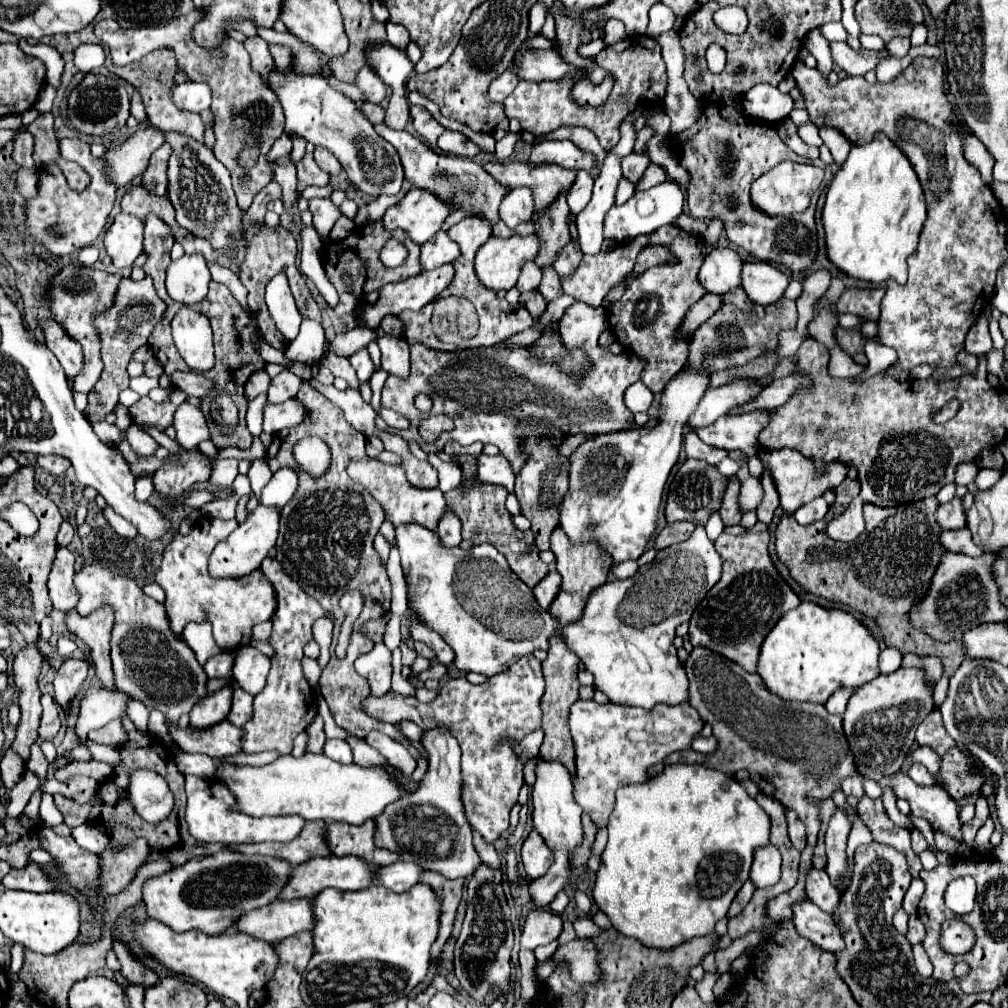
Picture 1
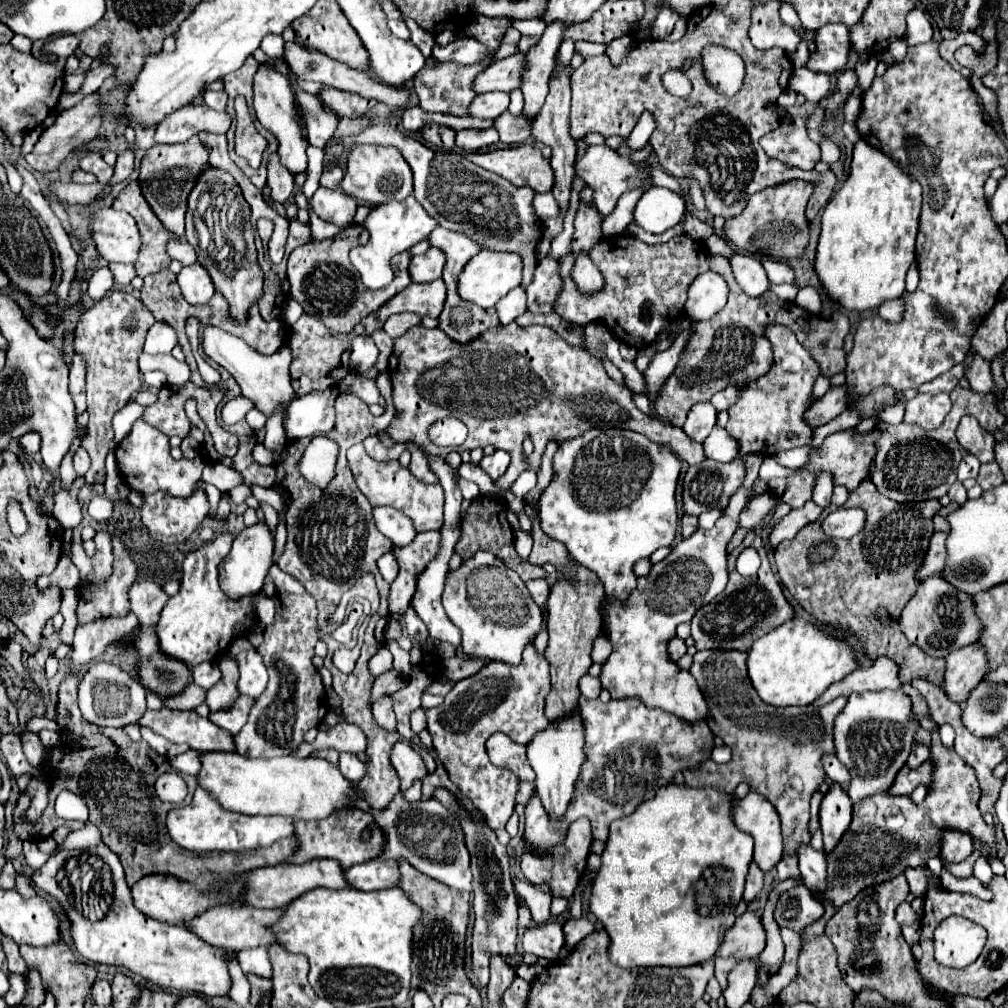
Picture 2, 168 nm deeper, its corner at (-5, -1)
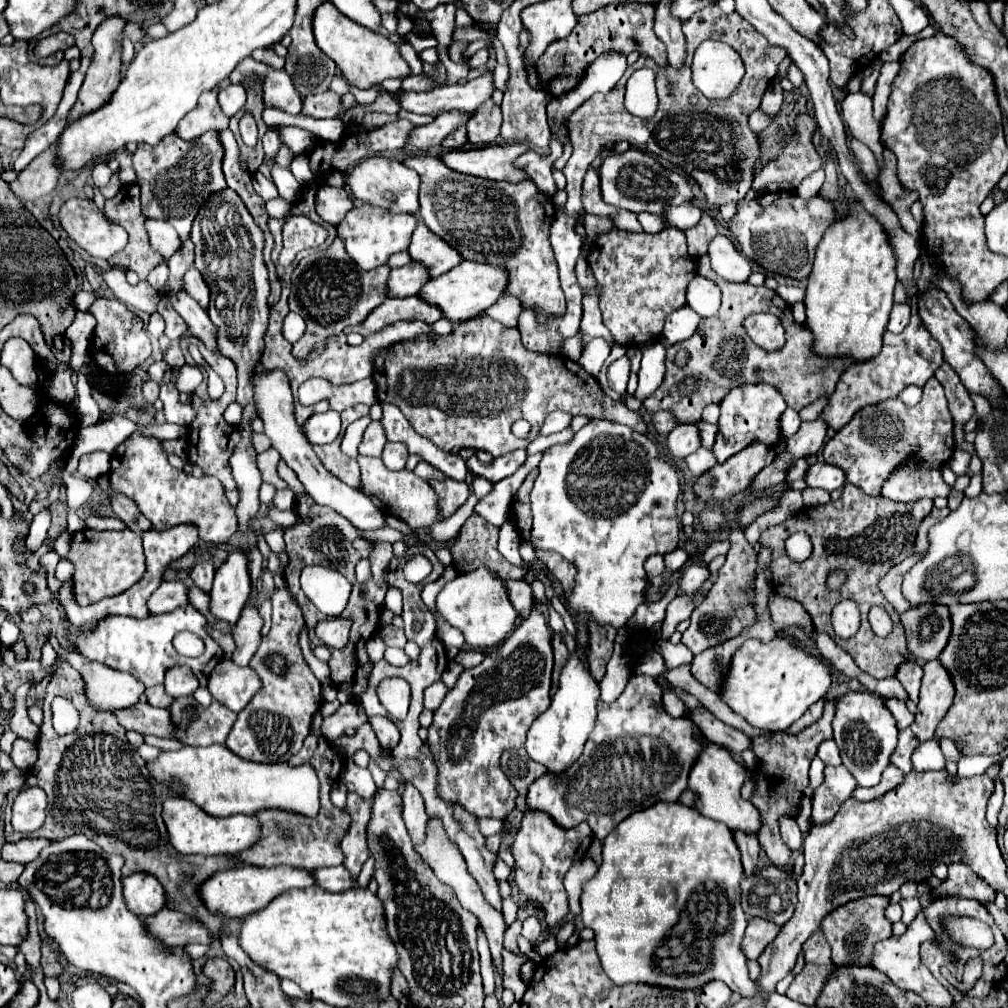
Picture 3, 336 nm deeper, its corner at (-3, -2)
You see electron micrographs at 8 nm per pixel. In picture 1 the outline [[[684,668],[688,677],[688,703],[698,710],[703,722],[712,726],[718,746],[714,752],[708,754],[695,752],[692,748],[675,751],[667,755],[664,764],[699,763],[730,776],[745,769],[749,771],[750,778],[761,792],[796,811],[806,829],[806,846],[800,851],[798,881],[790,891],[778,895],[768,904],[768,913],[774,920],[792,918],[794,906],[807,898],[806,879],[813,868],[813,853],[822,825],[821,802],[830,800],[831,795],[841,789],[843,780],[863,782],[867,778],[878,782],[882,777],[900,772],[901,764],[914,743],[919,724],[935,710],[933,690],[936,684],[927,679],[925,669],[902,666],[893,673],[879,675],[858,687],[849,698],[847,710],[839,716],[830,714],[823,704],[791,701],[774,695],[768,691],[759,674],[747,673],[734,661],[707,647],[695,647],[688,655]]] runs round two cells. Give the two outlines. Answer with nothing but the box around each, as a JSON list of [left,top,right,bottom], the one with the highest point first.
[[664,646,865,920],[842,666,935,782]]

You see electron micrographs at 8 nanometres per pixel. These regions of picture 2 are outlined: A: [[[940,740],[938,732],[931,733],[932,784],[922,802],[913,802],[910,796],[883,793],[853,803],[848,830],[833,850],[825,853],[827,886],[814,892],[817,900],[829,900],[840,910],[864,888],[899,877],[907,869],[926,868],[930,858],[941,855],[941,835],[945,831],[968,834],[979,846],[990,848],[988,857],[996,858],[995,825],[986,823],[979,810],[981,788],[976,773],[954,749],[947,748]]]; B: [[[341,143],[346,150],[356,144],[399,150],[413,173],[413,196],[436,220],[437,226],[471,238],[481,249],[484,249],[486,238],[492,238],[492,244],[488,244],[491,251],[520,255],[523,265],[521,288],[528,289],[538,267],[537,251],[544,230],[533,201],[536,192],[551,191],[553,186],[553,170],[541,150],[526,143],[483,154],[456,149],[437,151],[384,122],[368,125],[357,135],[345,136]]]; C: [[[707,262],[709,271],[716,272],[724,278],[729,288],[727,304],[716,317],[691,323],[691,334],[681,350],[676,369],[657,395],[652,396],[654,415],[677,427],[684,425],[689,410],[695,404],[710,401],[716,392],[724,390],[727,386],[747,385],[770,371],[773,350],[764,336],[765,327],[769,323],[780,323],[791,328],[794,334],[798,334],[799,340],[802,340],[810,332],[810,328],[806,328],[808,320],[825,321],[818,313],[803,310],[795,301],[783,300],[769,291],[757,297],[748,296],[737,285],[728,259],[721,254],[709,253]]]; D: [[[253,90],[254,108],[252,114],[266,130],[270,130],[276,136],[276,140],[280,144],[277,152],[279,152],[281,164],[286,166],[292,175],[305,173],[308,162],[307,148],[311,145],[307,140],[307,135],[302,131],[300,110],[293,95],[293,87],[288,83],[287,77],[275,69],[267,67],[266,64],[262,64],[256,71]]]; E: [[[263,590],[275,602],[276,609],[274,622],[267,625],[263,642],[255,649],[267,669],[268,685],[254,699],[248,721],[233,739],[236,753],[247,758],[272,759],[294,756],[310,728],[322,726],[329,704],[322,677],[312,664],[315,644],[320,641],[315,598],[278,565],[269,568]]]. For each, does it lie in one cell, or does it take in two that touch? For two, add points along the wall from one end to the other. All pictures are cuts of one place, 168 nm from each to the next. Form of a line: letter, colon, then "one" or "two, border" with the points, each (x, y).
A: one
B: two, border (463, 152), (462, 154), (469, 161), (497, 173), (517, 186), (528, 186), (535, 192)
C: one
D: one
E: one

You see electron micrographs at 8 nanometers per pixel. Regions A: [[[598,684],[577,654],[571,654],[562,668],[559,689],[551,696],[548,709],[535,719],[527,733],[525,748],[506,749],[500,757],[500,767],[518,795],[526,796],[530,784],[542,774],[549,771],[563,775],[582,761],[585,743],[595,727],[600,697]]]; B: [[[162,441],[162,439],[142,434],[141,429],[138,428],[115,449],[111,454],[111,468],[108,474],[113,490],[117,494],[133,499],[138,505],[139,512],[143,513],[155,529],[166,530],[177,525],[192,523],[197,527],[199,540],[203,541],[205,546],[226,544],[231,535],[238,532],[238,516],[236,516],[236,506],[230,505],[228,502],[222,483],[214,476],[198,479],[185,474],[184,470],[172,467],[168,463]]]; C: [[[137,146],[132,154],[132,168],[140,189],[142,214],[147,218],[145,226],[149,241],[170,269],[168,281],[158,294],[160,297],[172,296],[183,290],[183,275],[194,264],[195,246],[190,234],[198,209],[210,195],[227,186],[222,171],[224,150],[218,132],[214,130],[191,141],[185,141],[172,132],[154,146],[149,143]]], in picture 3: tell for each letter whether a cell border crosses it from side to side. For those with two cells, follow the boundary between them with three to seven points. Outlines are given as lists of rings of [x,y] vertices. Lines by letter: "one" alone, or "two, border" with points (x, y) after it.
A: two, border (525, 748), (526, 753), (535, 762), (539, 762), (547, 771)
B: one
C: two, border (147, 219), (165, 220), (179, 237), (180, 246), (166, 261)

